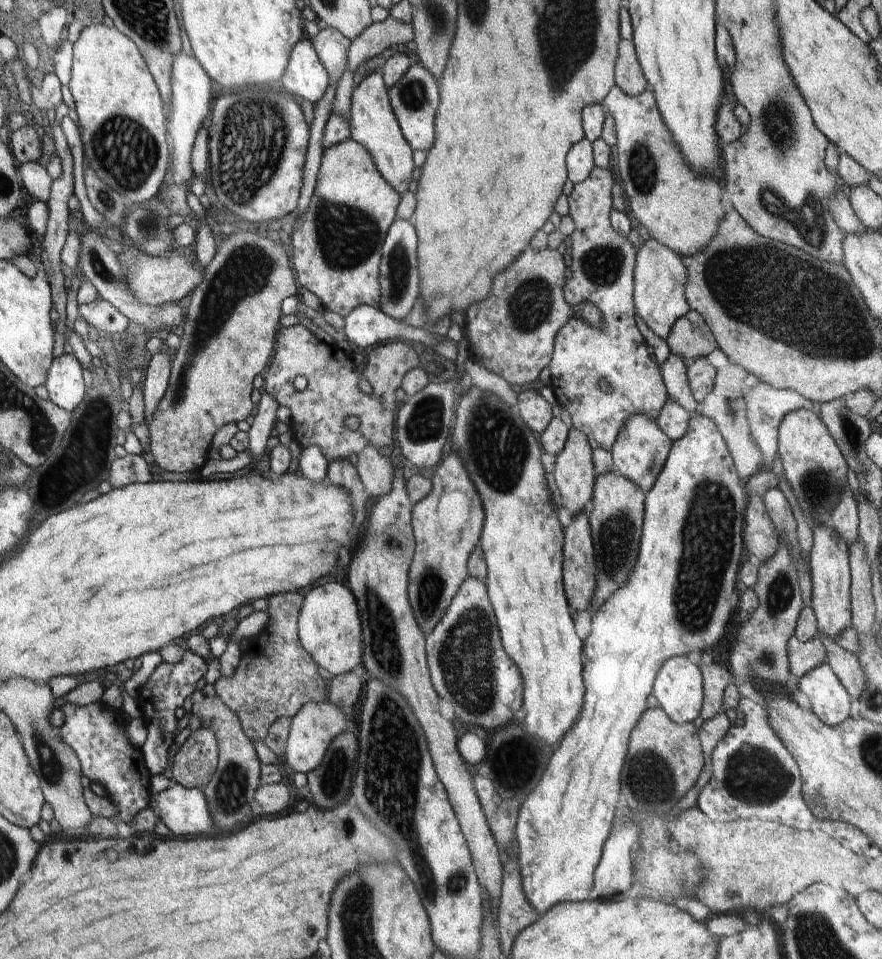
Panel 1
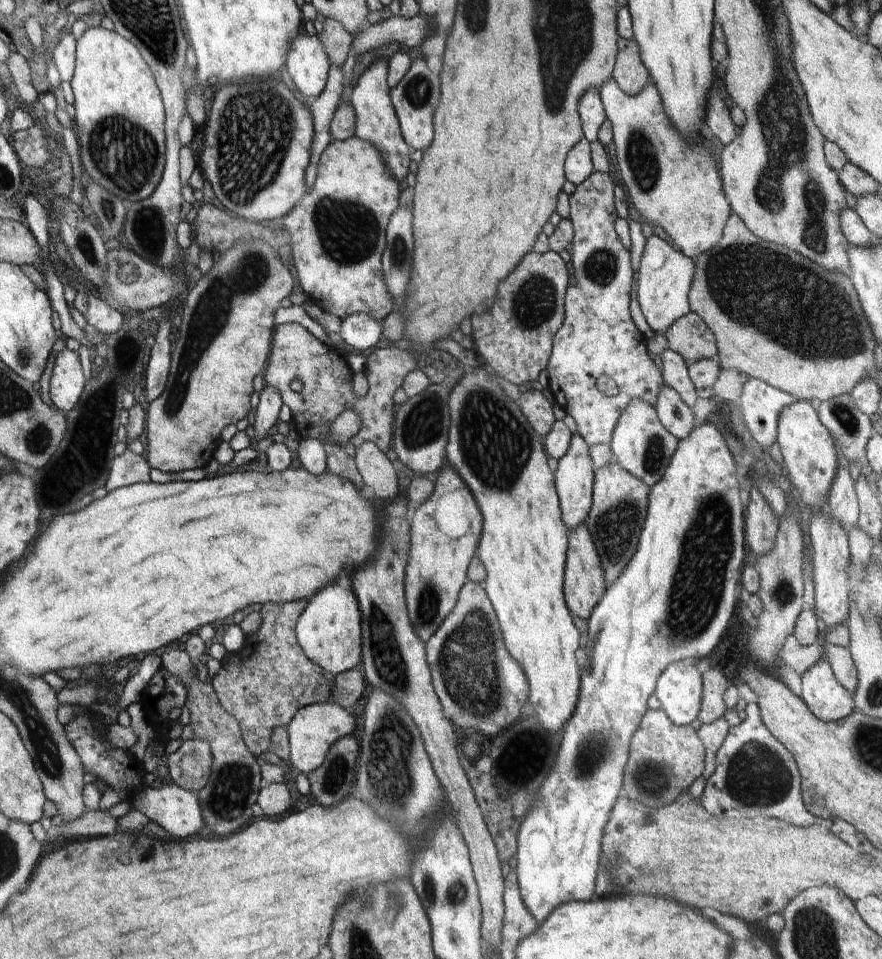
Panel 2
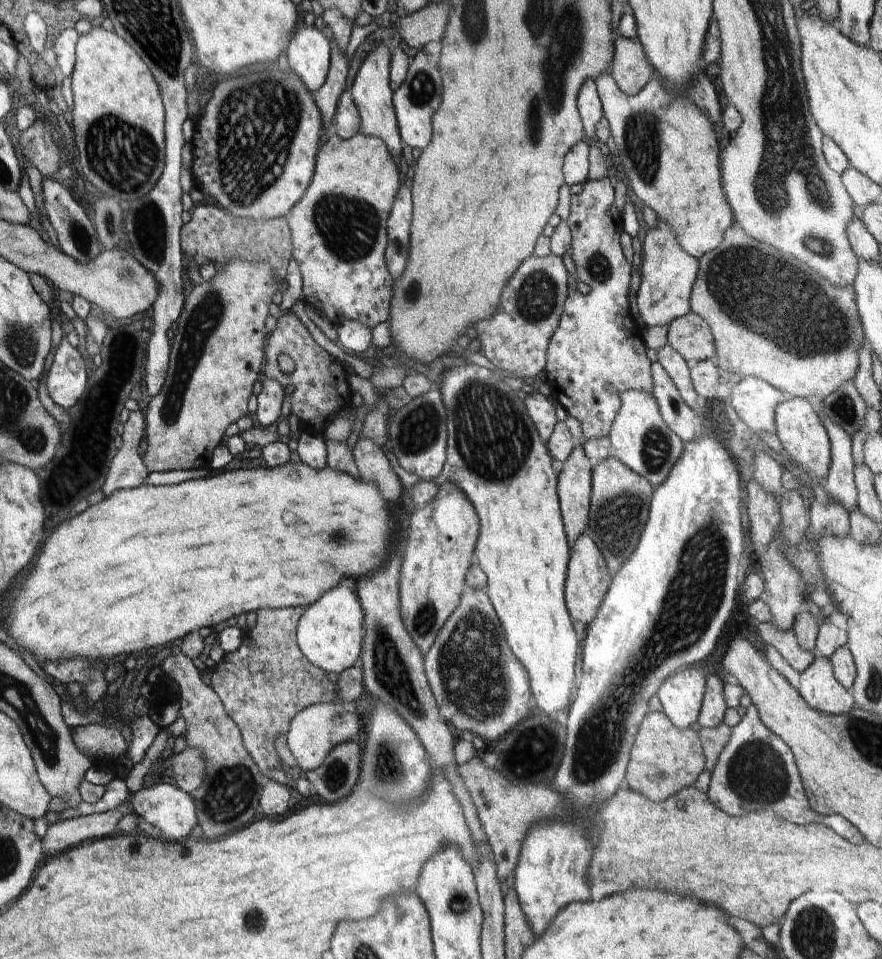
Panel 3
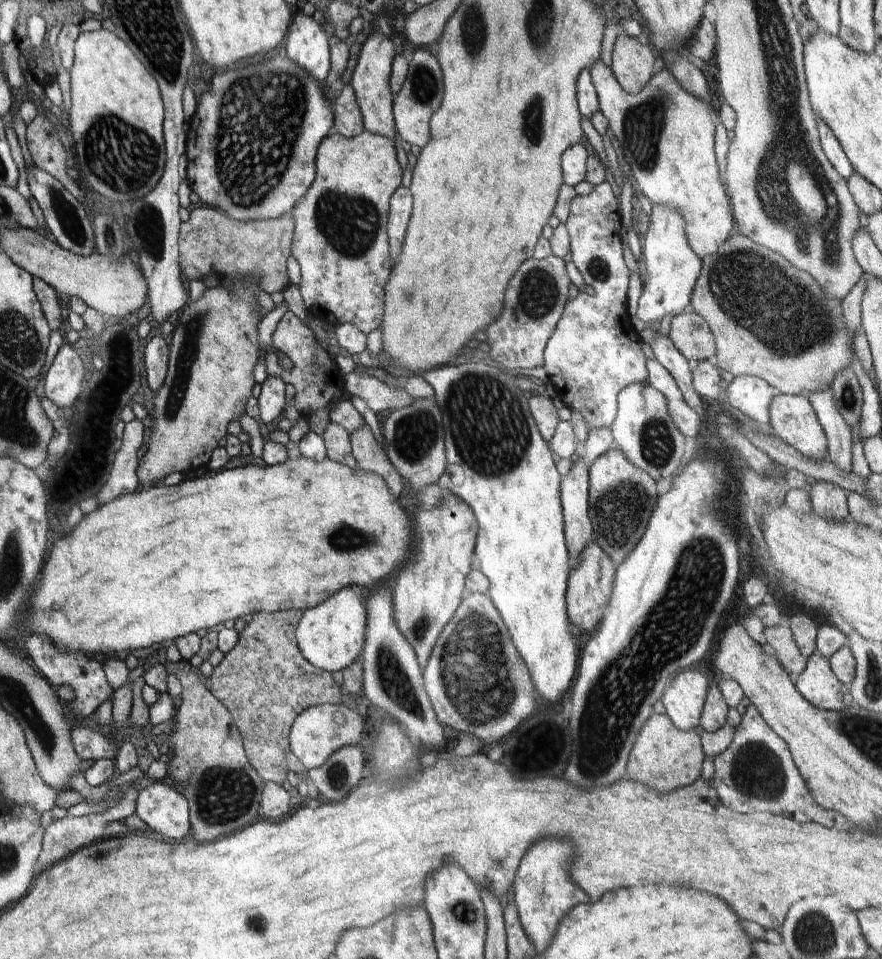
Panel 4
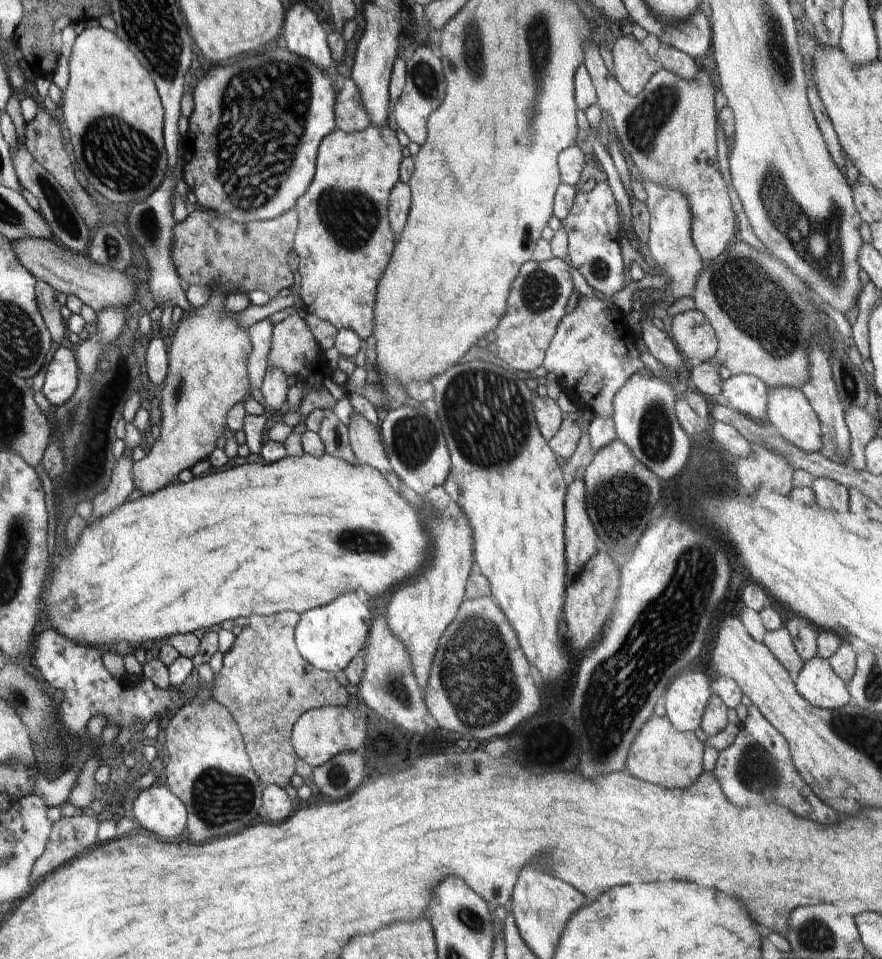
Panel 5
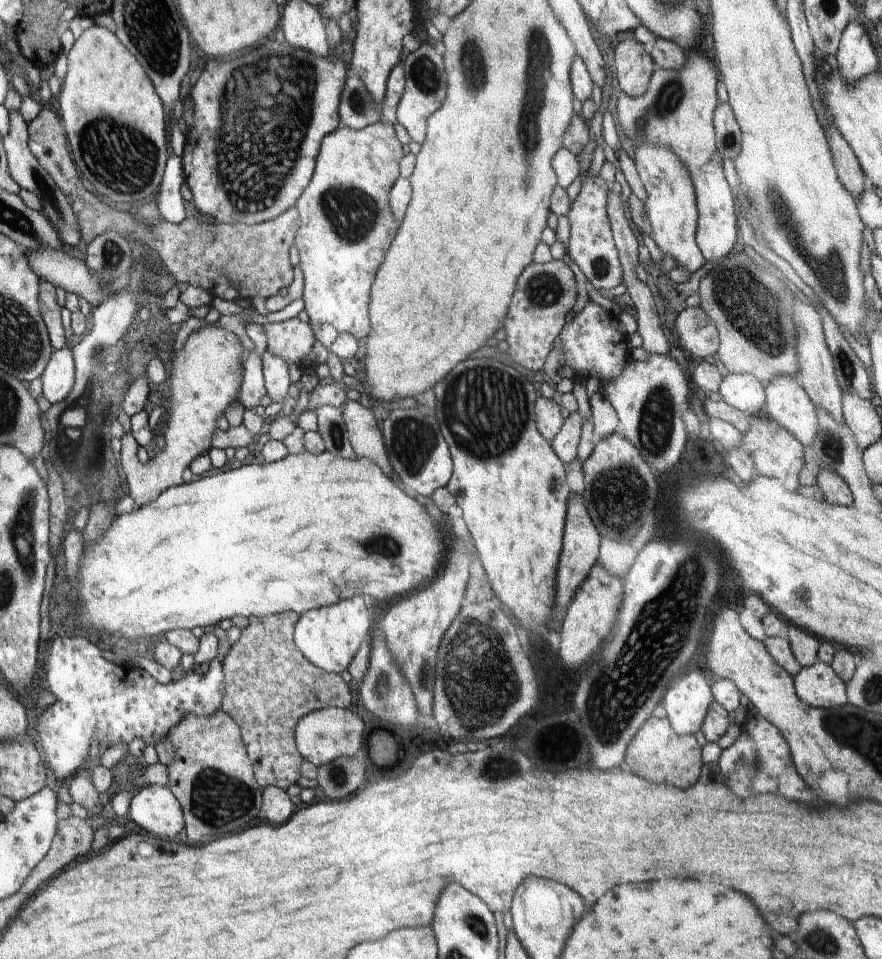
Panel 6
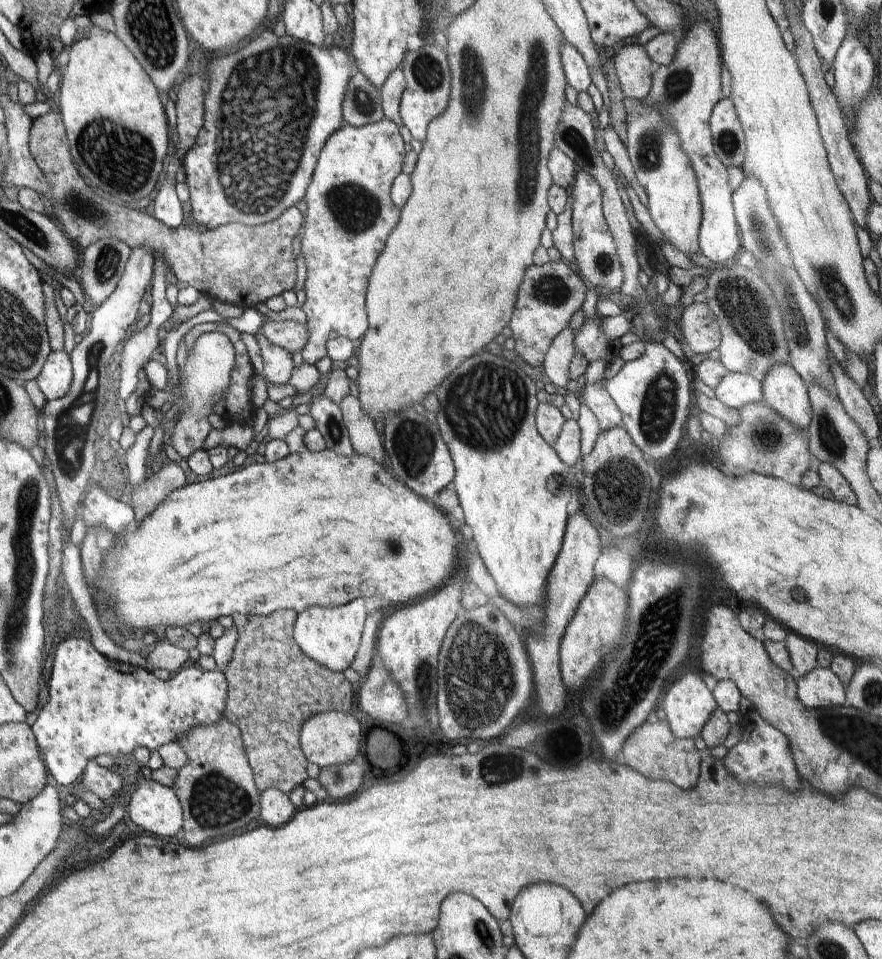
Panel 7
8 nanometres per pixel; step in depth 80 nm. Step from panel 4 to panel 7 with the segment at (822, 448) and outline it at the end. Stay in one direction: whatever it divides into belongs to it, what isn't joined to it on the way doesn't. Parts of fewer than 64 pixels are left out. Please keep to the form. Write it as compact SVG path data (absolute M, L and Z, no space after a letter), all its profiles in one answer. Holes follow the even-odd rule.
M778 363L766 371L761 387L764 402L806 432L812 409L807 384L800 375L790 365Z

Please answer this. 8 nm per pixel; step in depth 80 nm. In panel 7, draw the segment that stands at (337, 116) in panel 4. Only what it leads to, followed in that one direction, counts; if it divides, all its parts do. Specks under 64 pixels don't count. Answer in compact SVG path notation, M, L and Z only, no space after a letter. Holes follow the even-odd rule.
M356 70L343 100L344 124L361 127L384 118L381 89L376 88L360 70Z

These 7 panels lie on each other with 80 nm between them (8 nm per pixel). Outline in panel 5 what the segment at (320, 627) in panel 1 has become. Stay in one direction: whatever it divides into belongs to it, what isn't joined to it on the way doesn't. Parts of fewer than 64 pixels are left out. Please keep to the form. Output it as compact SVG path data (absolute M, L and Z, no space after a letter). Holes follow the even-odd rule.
M346 593L325 607L316 607L302 613L295 628L295 643L302 658L321 671L343 671L367 644L374 616L371 606L360 601L356 593Z

